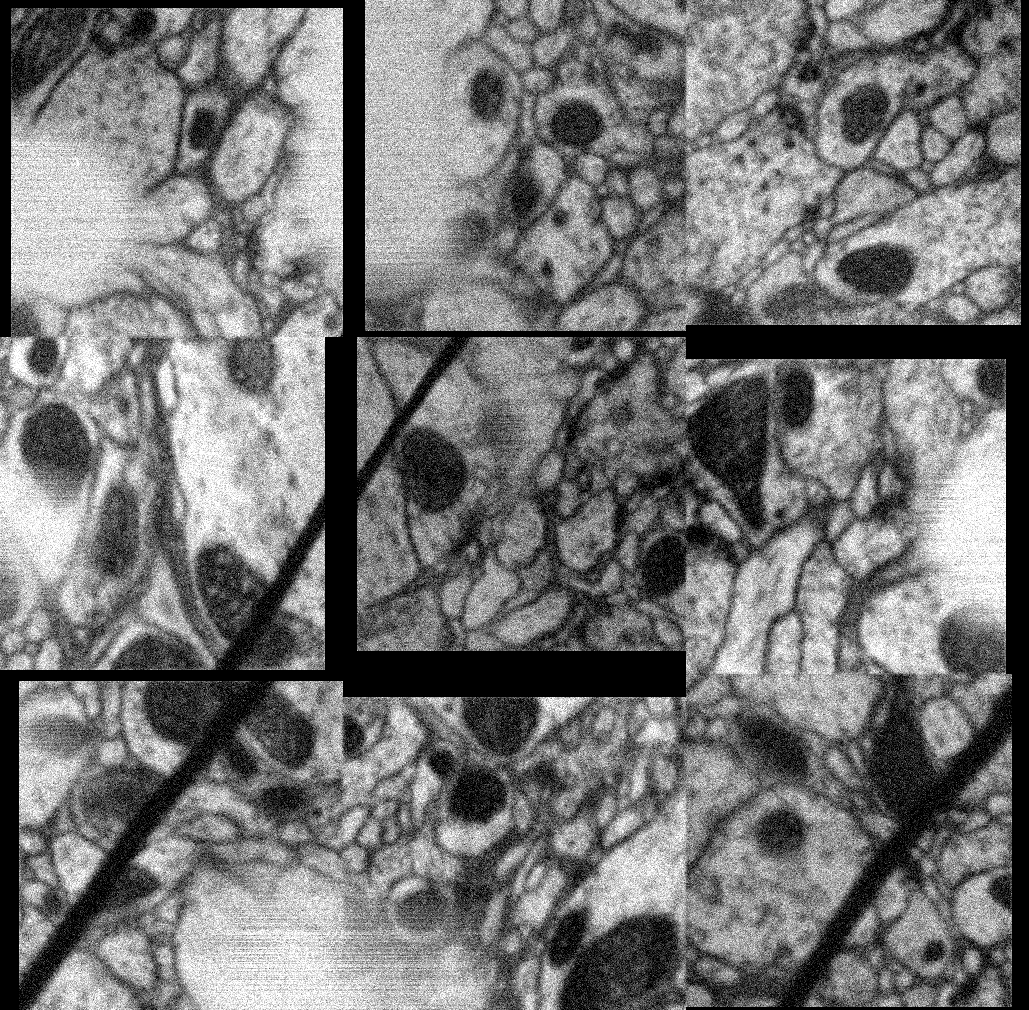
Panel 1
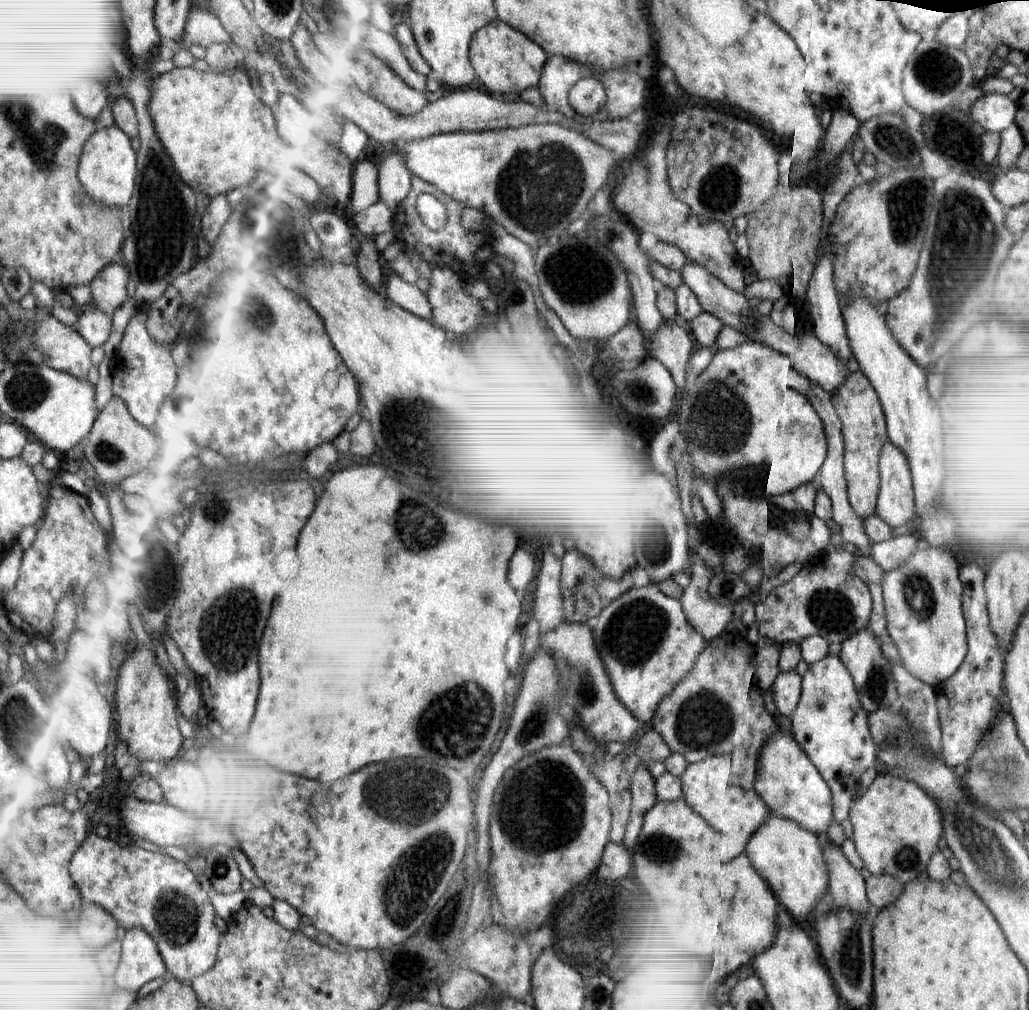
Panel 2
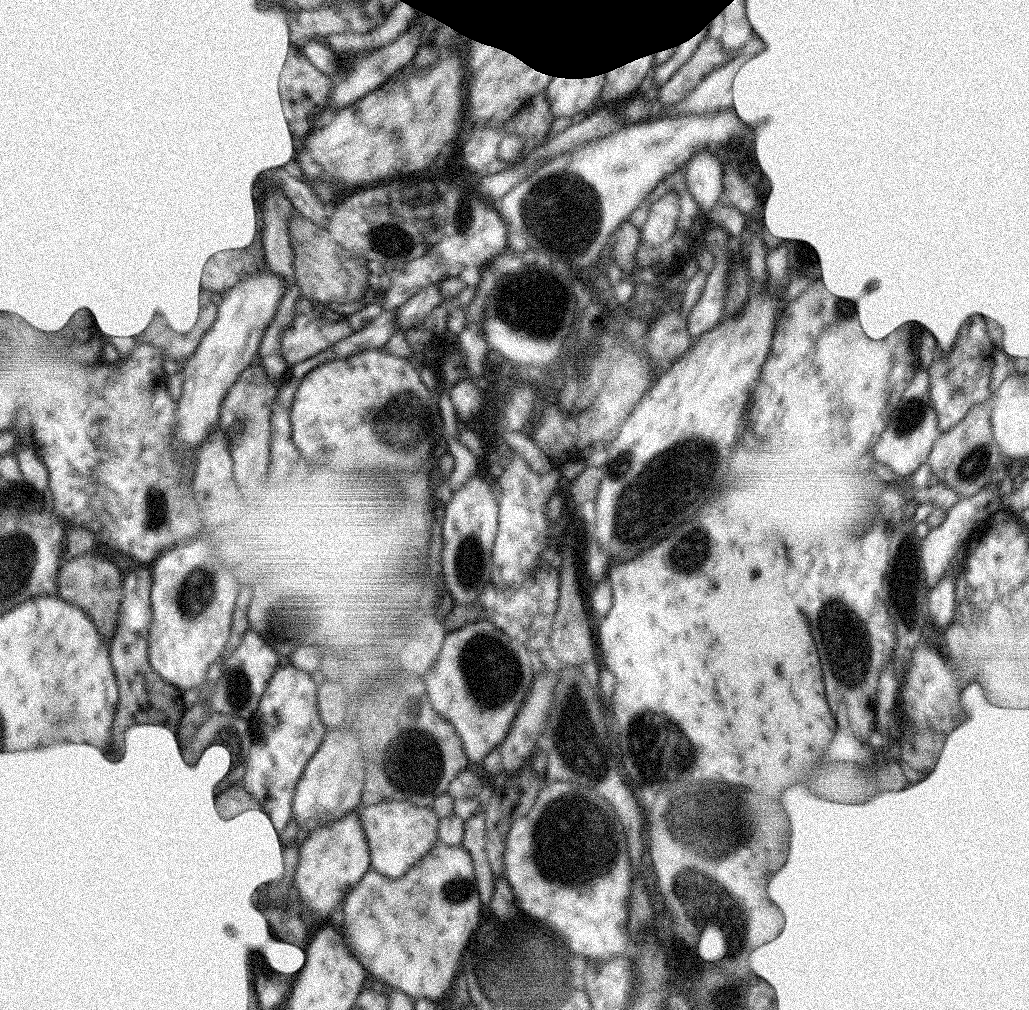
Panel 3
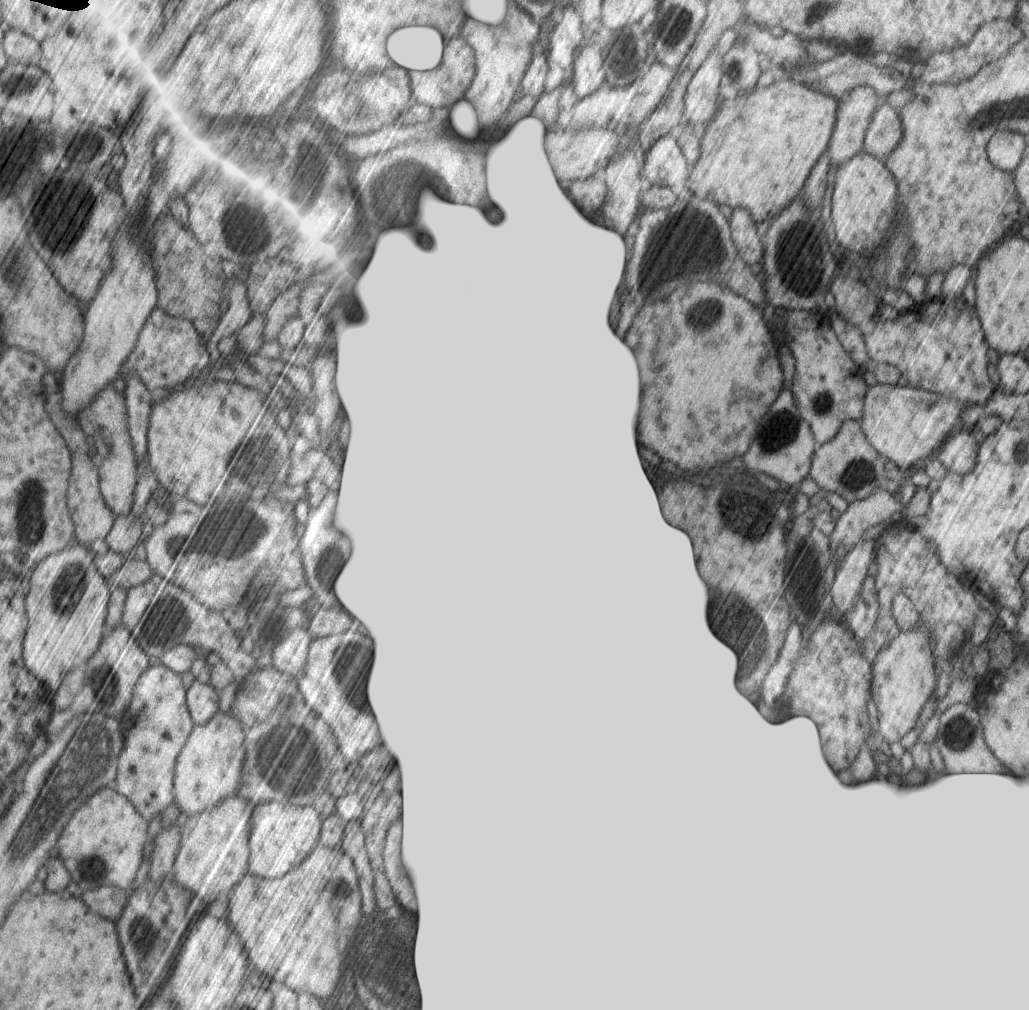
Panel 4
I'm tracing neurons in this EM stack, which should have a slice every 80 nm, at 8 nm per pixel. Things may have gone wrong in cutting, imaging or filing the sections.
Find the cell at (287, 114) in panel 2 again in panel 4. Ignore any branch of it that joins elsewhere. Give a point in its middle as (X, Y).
(664, 163)

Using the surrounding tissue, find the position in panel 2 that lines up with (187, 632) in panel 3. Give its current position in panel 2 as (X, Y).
(928, 622)

